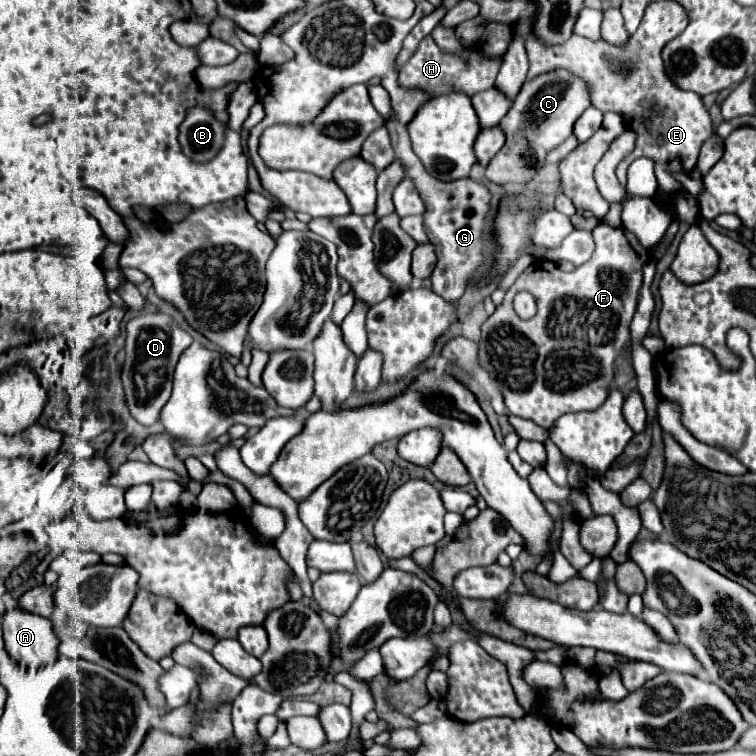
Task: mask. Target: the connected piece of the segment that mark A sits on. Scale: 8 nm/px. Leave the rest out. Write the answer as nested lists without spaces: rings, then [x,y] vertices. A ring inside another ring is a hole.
[[[17,607],[7,609],[7,613],[1,619],[3,623],[3,639],[5,639],[5,651],[9,653],[9,657],[25,667],[25,669],[41,669],[45,665],[55,663],[55,659],[59,657],[57,647],[59,647],[59,637],[51,625],[49,619],[39,617],[39,615],[31,615],[25,611],[19,611]]]

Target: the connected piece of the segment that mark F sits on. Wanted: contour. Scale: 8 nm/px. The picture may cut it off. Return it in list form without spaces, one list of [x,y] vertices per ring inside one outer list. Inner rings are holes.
[[[597,225],[595,229],[597,249],[581,267],[573,271],[561,271],[553,261],[539,259],[529,265],[515,285],[509,287],[503,303],[481,327],[479,363],[487,371],[495,371],[495,379],[505,397],[505,405],[511,415],[531,419],[537,425],[551,429],[559,415],[575,411],[591,411],[607,397],[607,387],[613,379],[613,363],[629,341],[629,323],[637,307],[639,287],[643,283],[641,267],[647,261],[647,249],[623,227]],[[517,291],[533,293],[537,301],[537,315],[533,319],[521,319],[513,309],[513,297]]]

